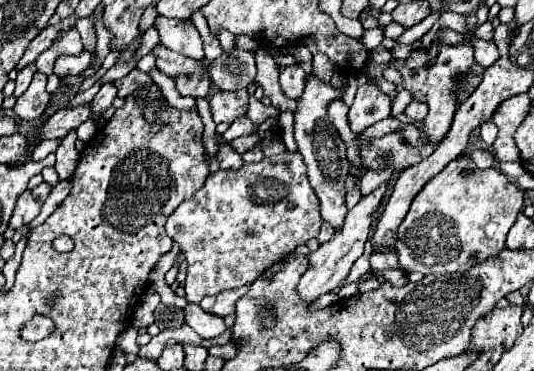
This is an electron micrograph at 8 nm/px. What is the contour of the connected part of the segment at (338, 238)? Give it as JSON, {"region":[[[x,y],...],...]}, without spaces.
{"region":[[[381,184],[379,188],[375,188],[369,196],[363,196],[357,206],[353,206],[345,220],[343,220],[343,226],[333,234],[333,238],[325,244],[321,244],[319,250],[315,250],[311,256],[309,256],[309,268],[307,272],[301,276],[301,282],[297,286],[297,292],[299,296],[305,300],[305,302],[313,302],[317,300],[321,294],[325,292],[331,292],[335,288],[341,286],[341,282],[347,278],[351,266],[355,264],[355,260],[363,254],[363,248],[365,248],[365,242],[369,238],[369,228],[371,228],[371,222],[373,222],[373,214],[377,212],[383,196],[387,192],[387,184]]]}

